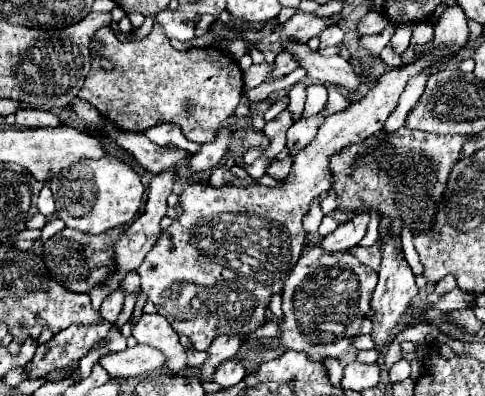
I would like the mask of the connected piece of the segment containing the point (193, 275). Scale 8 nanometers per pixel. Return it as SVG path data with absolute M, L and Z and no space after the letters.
M432 46L430 50L422 52L420 58L414 58L412 64L406 64L404 68L390 68L386 70L376 84L360 98L354 100L346 110L334 112L326 116L324 124L318 128L316 138L302 148L296 158L294 166L290 170L290 176L276 188L268 186L220 186L212 188L210 184L190 184L180 194L182 204L182 216L178 216L162 234L160 242L146 254L146 262L138 268L138 274L142 278L142 292L148 296L150 302L156 304L158 314L168 318L172 322L172 328L178 334L186 334L196 350L208 350L210 342L218 334L248 334L250 330L256 330L264 324L264 310L270 302L270 294L280 292L284 286L284 280L288 278L292 266L298 262L300 252L306 242L306 232L302 228L302 218L310 210L310 202L330 190L330 174L328 174L328 158L332 152L352 144L360 142L374 132L378 132L386 118L396 110L398 98L404 92L408 80L416 74L426 72L436 74L450 62L450 56L444 48Z

